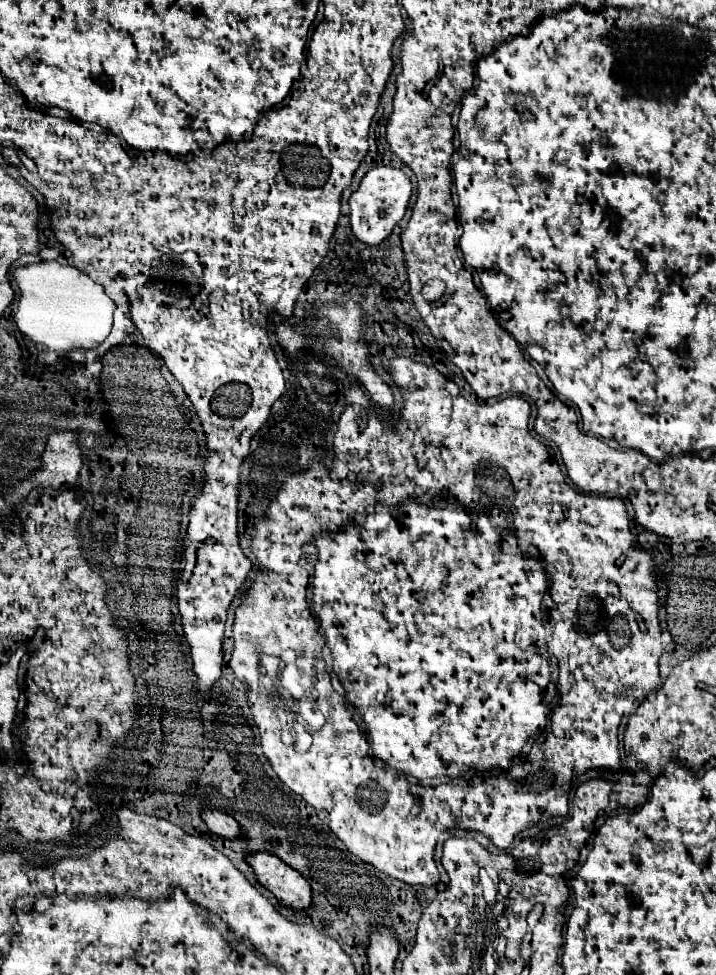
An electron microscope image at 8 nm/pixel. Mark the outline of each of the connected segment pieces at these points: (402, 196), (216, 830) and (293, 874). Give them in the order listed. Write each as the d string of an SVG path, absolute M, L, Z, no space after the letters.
M379 166L371 168L365 178L361 180L359 188L351 194L349 206L351 206L351 232L355 238L359 238L367 246L381 244L397 226L397 222L403 218L411 198L411 182L409 178L391 166Z
M203 810L203 822L209 826L209 830L215 836L229 838L229 840L239 838L239 824L235 822L235 818L231 818L225 812L219 812L219 810Z
M249 852L245 860L253 868L259 884L267 888L279 900L281 906L311 906L311 888L307 880L297 870L287 866L281 858L269 852Z

